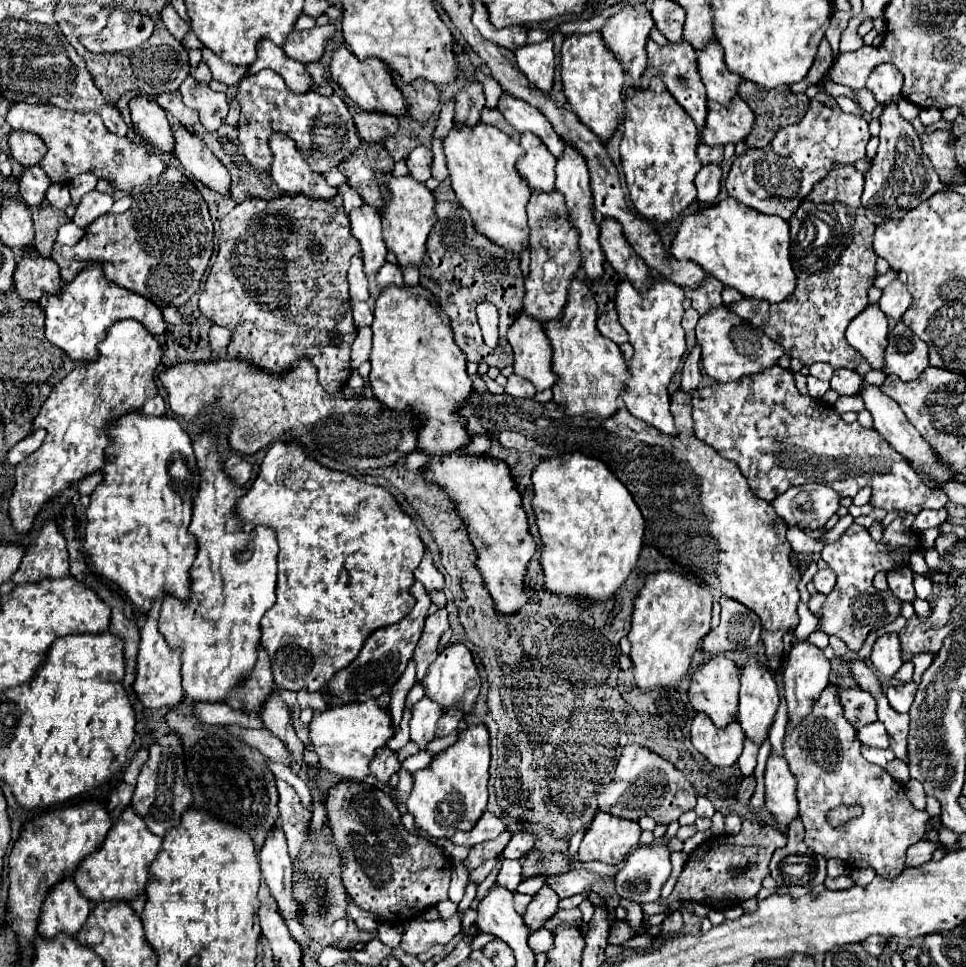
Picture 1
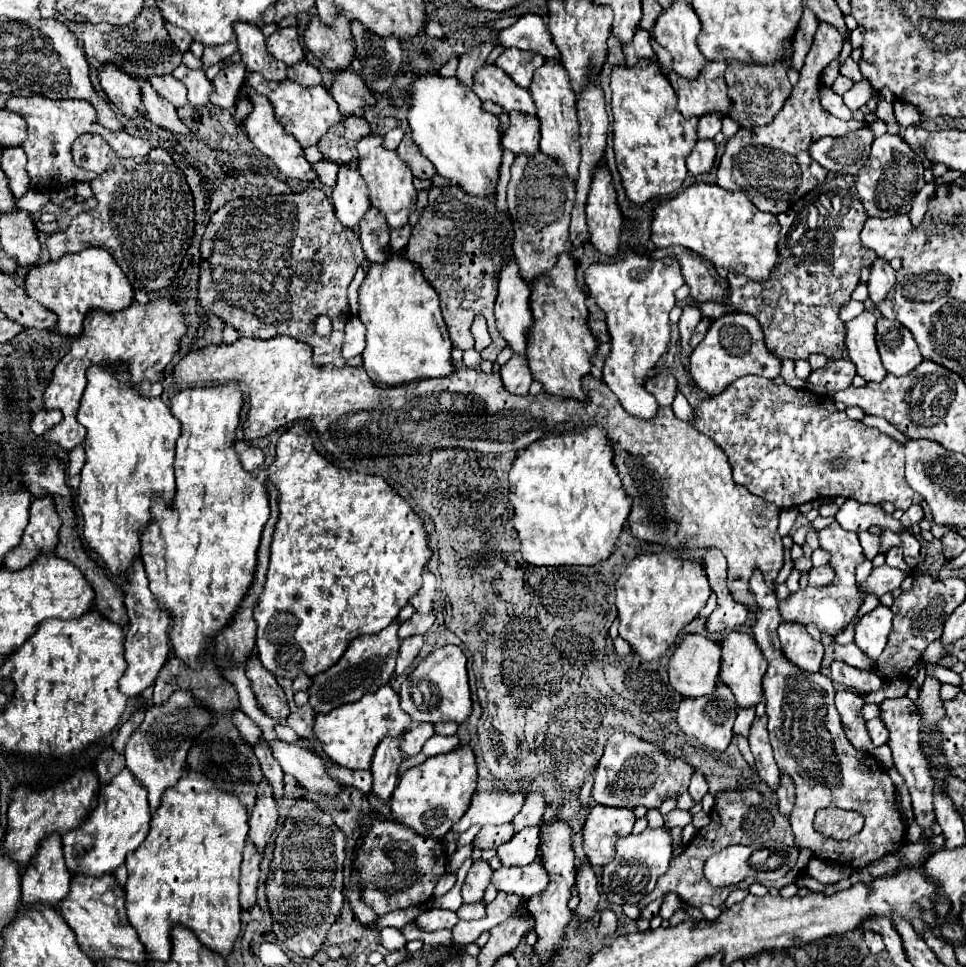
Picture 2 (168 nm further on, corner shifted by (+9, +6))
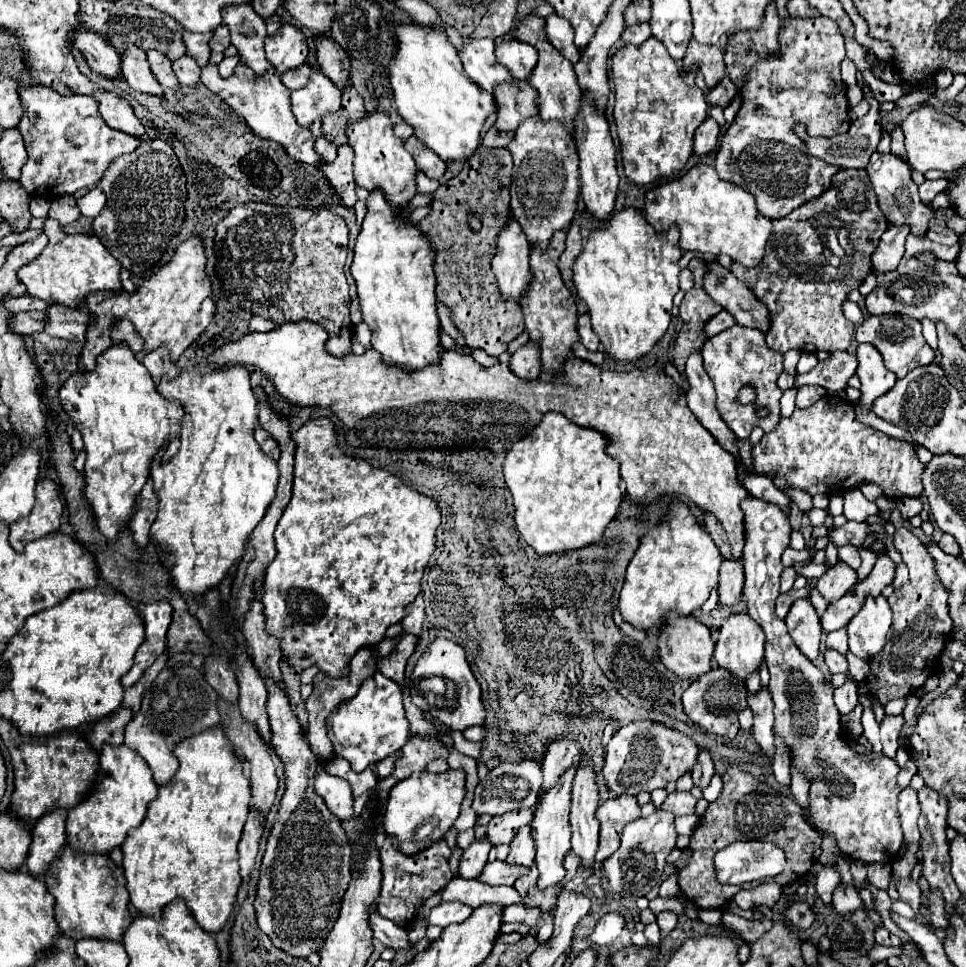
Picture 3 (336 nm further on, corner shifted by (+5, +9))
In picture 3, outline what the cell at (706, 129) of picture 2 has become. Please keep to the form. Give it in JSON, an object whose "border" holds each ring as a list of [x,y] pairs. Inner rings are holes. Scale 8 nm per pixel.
{"border":[[[726,75],[708,95],[706,95],[706,101],[708,101],[708,105],[722,105],[722,107],[726,107],[730,101],[732,101],[732,97],[736,95],[736,85],[730,81],[730,77]]]}

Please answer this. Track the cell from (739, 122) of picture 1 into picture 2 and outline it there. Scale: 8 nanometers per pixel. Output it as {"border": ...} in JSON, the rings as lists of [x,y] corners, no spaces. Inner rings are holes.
{"border":[[[708,62],[698,80],[678,78],[678,110],[684,114],[684,118],[700,118],[712,112],[720,112],[722,116],[730,114],[732,100],[726,92],[724,70],[724,62]]]}

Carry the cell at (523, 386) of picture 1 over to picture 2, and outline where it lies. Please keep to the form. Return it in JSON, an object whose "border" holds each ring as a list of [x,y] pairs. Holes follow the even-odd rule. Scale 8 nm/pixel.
{"border":[[[512,356],[502,368],[500,368],[502,384],[508,392],[524,396],[528,394],[528,388],[532,384],[532,374],[528,368],[528,362],[524,356]]]}

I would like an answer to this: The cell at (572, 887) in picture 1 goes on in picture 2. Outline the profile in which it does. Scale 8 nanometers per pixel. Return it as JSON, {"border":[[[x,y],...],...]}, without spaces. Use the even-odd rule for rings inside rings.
{"border":[[[534,860],[528,866],[520,868],[500,868],[492,874],[492,884],[502,892],[512,892],[524,898],[540,894],[550,884],[550,874],[542,862]]]}

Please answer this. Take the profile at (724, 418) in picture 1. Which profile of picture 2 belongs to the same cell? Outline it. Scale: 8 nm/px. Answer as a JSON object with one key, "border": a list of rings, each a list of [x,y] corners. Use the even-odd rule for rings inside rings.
{"border":[[[742,376],[738,378],[736,382],[732,382],[724,392],[720,394],[714,394],[714,396],[708,396],[704,400],[700,400],[698,408],[694,408],[694,420],[692,420],[692,426],[706,434],[708,438],[712,438],[722,450],[724,454],[728,456],[730,460],[730,466],[732,466],[732,476],[734,476],[734,482],[744,486],[748,492],[776,504],[780,510],[786,510],[786,508],[796,508],[804,502],[812,502],[812,500],[818,500],[818,498],[836,498],[836,496],[846,496],[846,498],[854,498],[858,502],[868,502],[868,504],[882,504],[882,502],[892,502],[896,508],[900,510],[908,510],[908,506],[912,504],[920,504],[922,498],[920,494],[916,494],[904,480],[904,450],[902,450],[902,444],[896,442],[894,438],[882,434],[880,430],[876,428],[868,428],[864,426],[862,422],[856,422],[856,420],[850,420],[844,412],[840,412],[836,406],[834,406],[834,400],[830,396],[824,396],[824,394],[812,394],[814,398],[810,402],[806,402],[806,388],[790,388],[788,384],[774,384],[774,380],[770,378],[762,378],[762,376]]]}

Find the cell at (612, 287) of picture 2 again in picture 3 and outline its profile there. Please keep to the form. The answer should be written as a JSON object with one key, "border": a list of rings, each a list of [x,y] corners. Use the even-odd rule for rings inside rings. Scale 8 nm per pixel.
{"border":[[[636,207],[616,211],[612,219],[600,229],[594,229],[586,239],[586,245],[572,265],[574,287],[578,299],[588,305],[592,329],[612,357],[636,361],[666,333],[672,299],[678,293],[680,255],[676,227],[658,233]]]}

